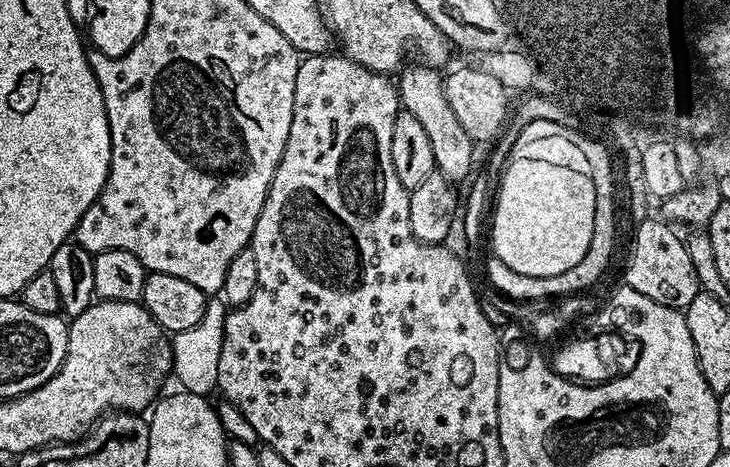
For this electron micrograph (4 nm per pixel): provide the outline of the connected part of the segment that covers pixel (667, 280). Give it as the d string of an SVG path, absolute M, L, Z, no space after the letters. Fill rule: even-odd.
M647 218L635 225L636 241L632 244L632 257L624 272L628 279L625 281L627 287L638 290L638 294L646 294L646 298L662 306L683 310L690 302L694 302L697 292L701 291L700 284L695 277L694 265L690 262L690 254L687 253L681 233L676 233L679 231L671 223L655 219Z

